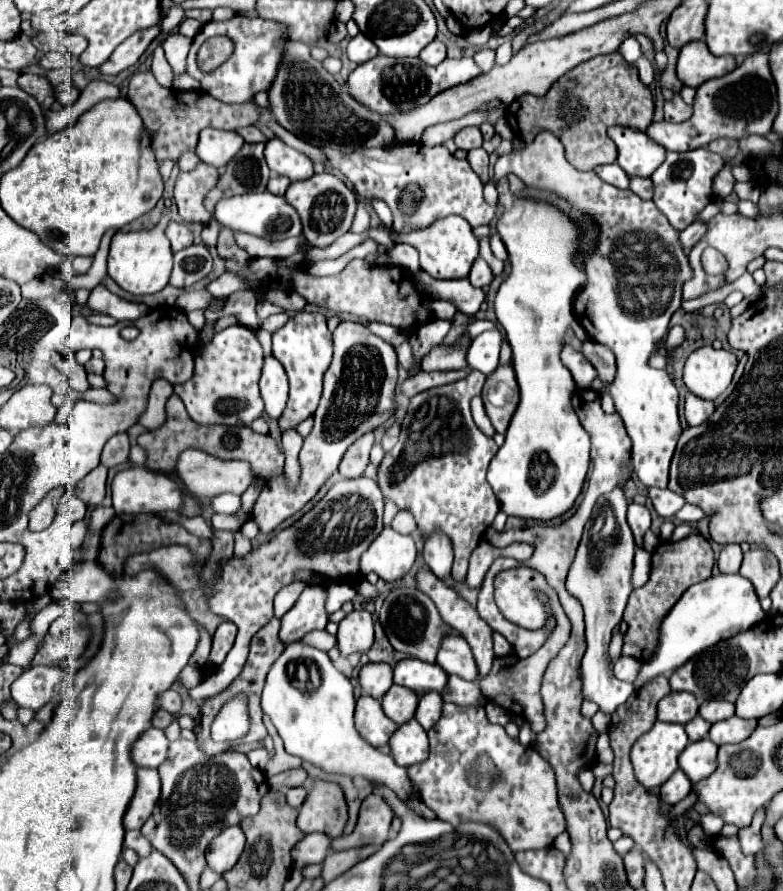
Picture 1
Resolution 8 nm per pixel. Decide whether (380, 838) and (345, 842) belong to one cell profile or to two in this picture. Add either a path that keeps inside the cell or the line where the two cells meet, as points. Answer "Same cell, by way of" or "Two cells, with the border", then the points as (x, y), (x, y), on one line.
Same cell, by way of (363, 838)

